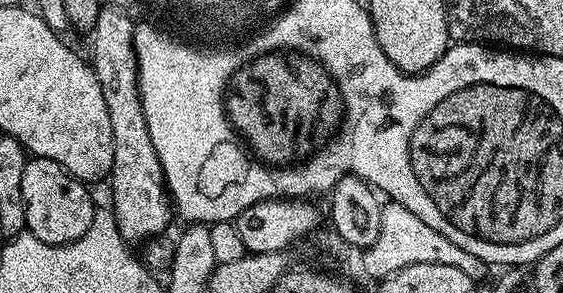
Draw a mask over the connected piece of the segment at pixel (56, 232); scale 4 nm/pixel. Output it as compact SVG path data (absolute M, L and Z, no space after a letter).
M29 157L22 172L22 200L26 208L27 233L38 236L38 240L51 246L65 246L78 240L88 231L92 217L97 212L97 207L92 206L88 190L85 183L70 171L63 170L54 160Z

